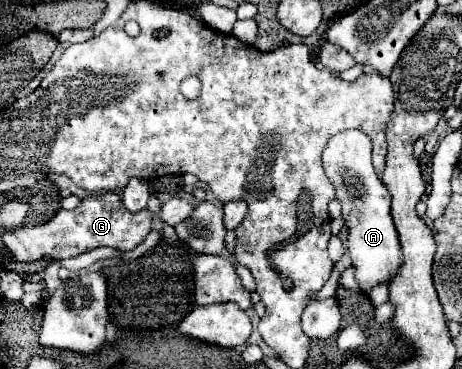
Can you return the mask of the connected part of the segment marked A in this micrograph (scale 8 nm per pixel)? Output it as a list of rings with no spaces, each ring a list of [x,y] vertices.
[[[342,131],[336,133],[328,145],[322,151],[322,167],[336,187],[336,199],[342,203],[342,219],[348,229],[348,253],[352,259],[352,267],[356,271],[356,281],[364,293],[368,293],[376,285],[388,285],[392,277],[398,275],[402,267],[402,251],[400,251],[400,241],[396,235],[396,227],[392,223],[390,215],[390,193],[386,191],[384,183],[378,179],[374,167],[372,167],[372,143],[368,135],[362,131]]]

